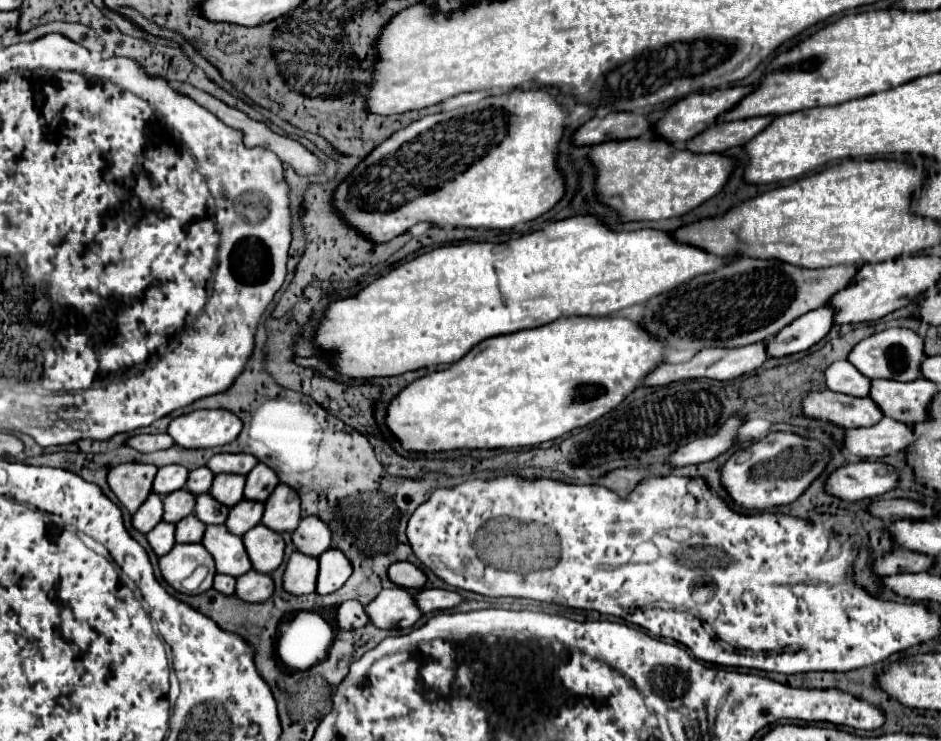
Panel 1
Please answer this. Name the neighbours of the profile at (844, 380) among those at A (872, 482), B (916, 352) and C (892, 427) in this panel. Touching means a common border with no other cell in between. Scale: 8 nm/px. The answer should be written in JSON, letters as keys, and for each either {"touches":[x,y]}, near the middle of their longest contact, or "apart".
{"A":"apart","B":{"touches":[858,370]},"C":"apart"}

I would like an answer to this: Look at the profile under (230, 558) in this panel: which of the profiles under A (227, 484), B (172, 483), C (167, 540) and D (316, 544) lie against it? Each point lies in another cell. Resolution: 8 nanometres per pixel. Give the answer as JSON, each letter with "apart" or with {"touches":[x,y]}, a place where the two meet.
{"A":"apart","B":"apart","C":"apart","D":"apart"}

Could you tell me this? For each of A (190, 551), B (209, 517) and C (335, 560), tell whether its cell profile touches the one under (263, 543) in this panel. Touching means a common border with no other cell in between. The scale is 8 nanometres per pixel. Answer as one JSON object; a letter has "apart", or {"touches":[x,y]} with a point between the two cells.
{"A":"apart","B":"apart","C":"apart"}

